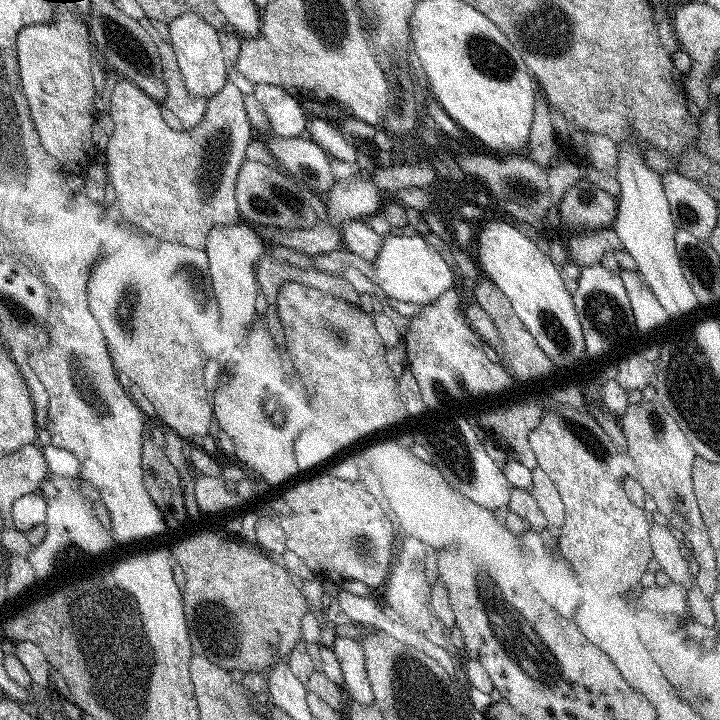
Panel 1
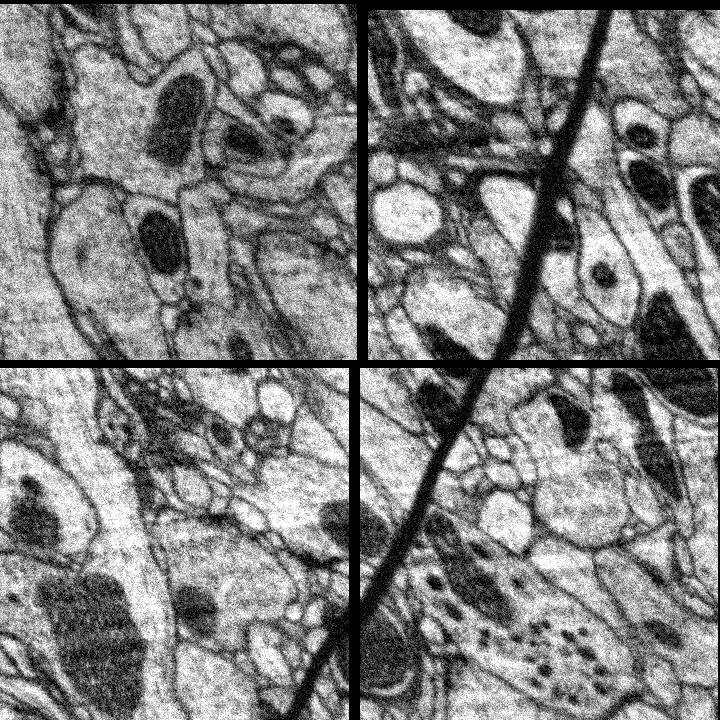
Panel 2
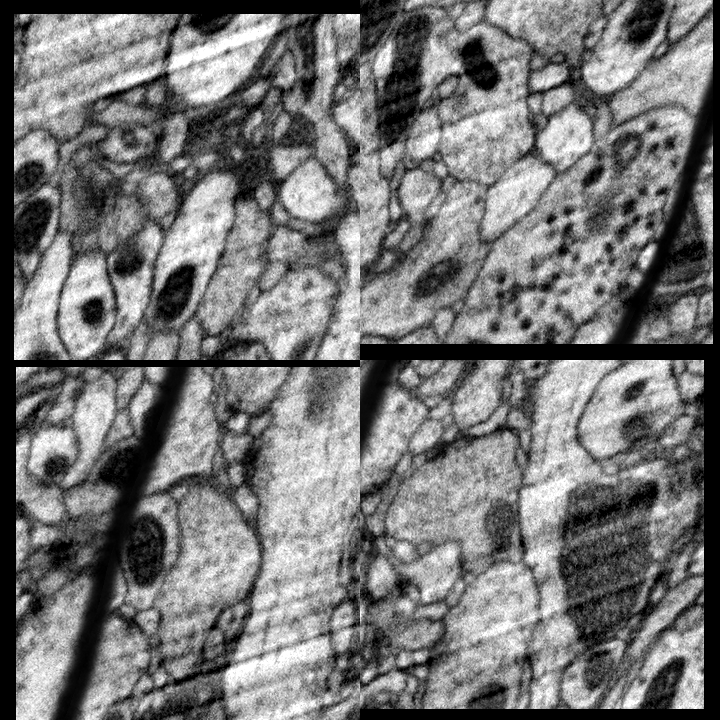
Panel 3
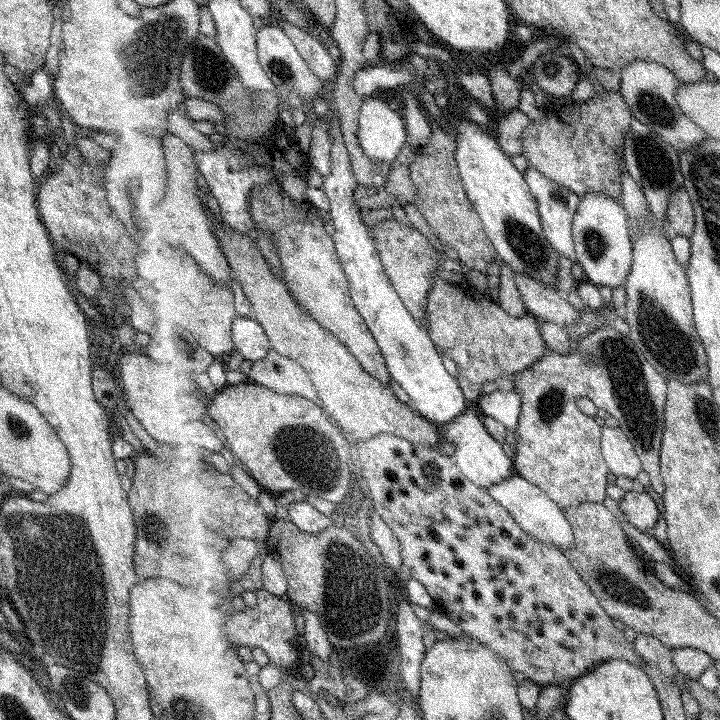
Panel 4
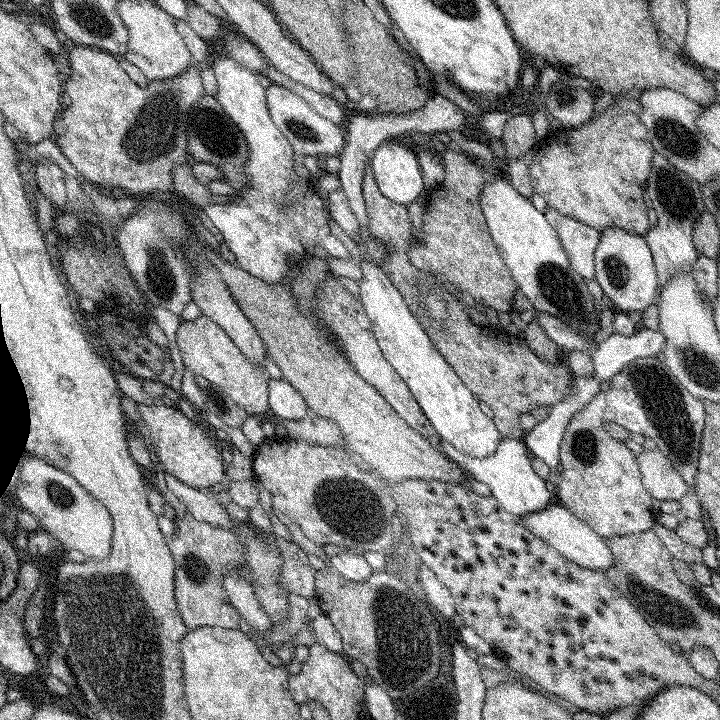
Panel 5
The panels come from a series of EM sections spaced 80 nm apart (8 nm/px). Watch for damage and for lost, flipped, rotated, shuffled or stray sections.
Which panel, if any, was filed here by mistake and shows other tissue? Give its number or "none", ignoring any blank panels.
none

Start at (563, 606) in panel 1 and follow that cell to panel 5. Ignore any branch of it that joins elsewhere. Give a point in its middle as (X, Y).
(519, 491)

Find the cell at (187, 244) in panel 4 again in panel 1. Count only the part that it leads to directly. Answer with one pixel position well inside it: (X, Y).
(231, 251)

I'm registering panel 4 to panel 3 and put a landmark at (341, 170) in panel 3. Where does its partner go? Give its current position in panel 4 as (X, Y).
(341, 120)

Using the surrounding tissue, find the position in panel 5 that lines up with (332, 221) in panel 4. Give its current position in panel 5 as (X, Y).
(355, 272)

